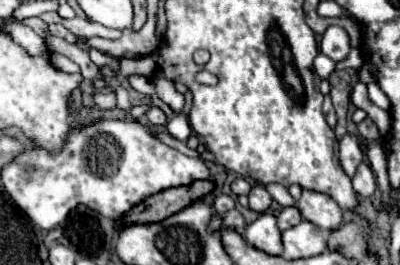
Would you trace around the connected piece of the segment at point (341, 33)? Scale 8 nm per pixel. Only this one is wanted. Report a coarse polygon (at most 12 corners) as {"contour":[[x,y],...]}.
{"contour":[[328,27],[320,51],[332,61],[342,61],[350,51],[348,33]]}

